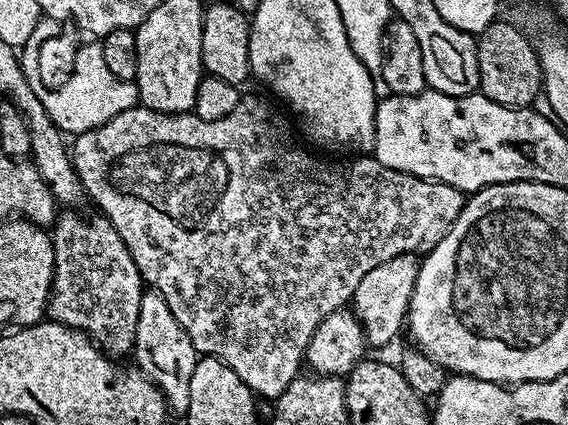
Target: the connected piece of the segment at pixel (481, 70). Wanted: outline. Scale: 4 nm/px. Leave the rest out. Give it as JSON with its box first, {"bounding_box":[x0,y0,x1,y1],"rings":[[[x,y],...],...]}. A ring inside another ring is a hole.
{"bounding_box":[476,21,542,108],"rings":[[[497,21],[491,23],[476,39],[479,94],[503,107],[531,108],[542,95],[542,72],[532,42],[519,26]]]}

